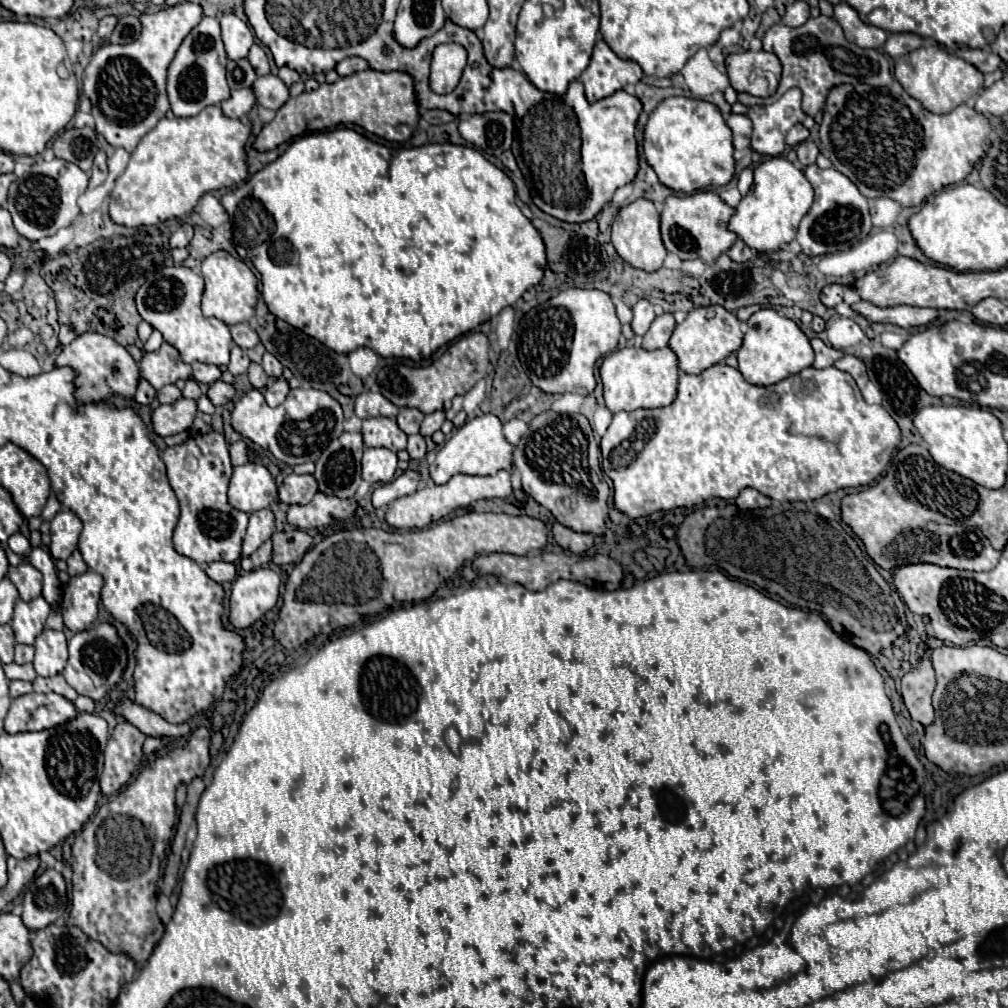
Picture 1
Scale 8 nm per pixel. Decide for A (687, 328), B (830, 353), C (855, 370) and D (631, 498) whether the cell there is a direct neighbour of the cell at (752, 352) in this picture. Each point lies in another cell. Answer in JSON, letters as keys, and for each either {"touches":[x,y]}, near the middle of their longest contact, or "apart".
{"A":{"touches":[741,341]},"B":{"touches":[812,349]},"C":"apart","D":{"touches":[774,382]}}

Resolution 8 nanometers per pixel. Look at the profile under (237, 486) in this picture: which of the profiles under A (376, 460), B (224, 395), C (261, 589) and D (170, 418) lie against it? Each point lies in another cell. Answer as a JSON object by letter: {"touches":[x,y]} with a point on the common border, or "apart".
{"A":"apart","B":"apart","C":"apart","D":"apart"}

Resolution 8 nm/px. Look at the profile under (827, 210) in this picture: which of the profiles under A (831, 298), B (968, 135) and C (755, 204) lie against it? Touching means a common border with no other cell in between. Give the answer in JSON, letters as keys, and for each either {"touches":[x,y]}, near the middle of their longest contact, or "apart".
{"A":"apart","B":{"touches":[850,179]},"C":{"touches":[811,203]}}

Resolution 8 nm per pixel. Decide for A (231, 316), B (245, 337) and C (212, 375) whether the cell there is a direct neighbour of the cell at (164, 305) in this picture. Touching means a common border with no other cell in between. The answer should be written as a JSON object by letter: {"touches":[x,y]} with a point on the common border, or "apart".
{"A":{"touches":[200,304]},"B":{"touches":[231,334]},"C":{"touches":[206,363]}}

